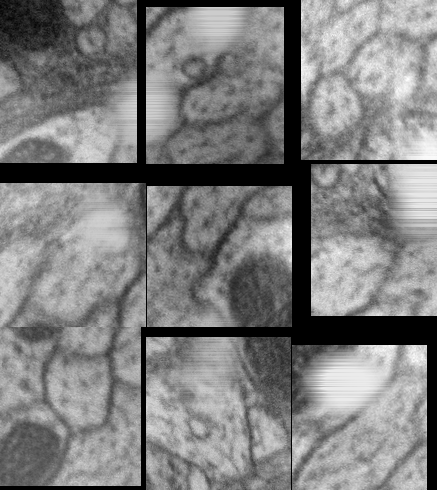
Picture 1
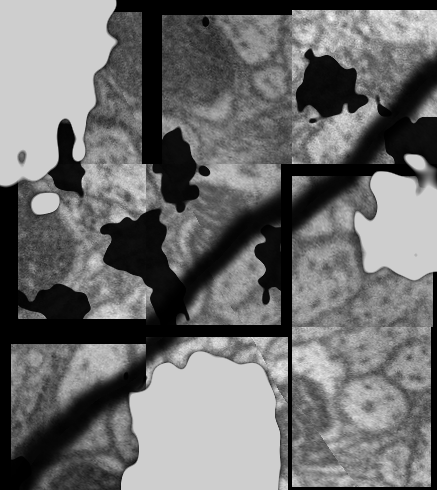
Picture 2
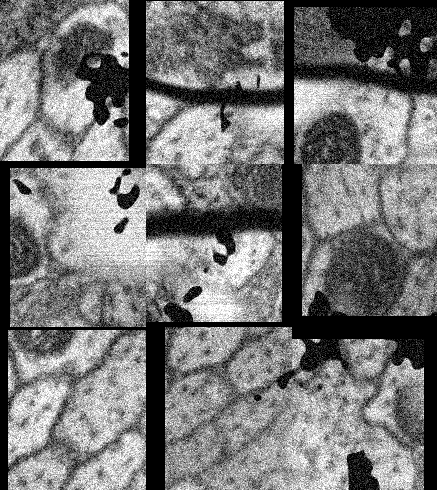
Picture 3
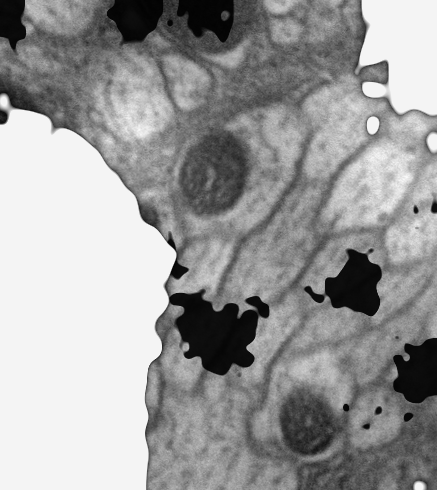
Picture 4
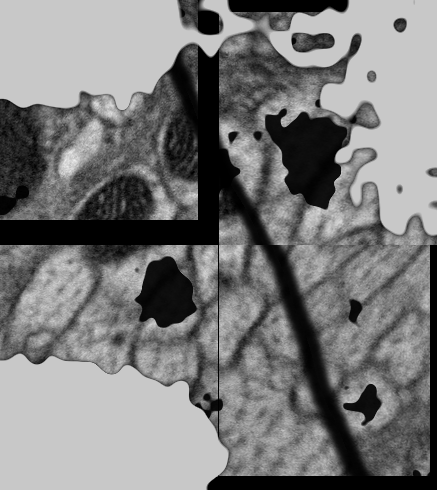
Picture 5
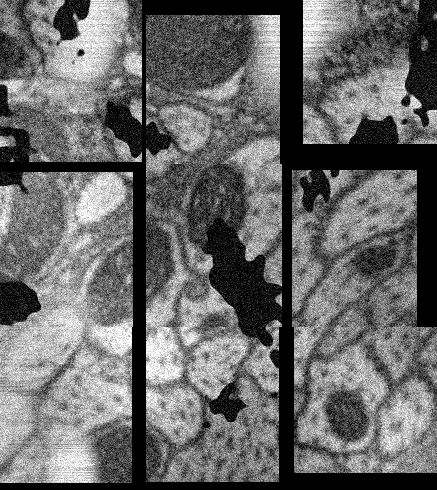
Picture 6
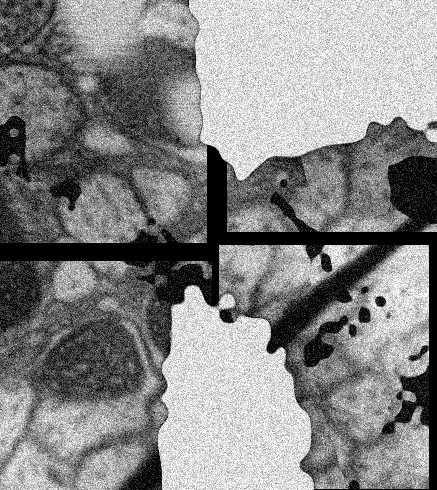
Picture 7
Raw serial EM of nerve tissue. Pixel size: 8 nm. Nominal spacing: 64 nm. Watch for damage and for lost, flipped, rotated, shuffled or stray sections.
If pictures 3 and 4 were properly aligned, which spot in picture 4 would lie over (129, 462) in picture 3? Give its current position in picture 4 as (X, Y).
(290, 316)

